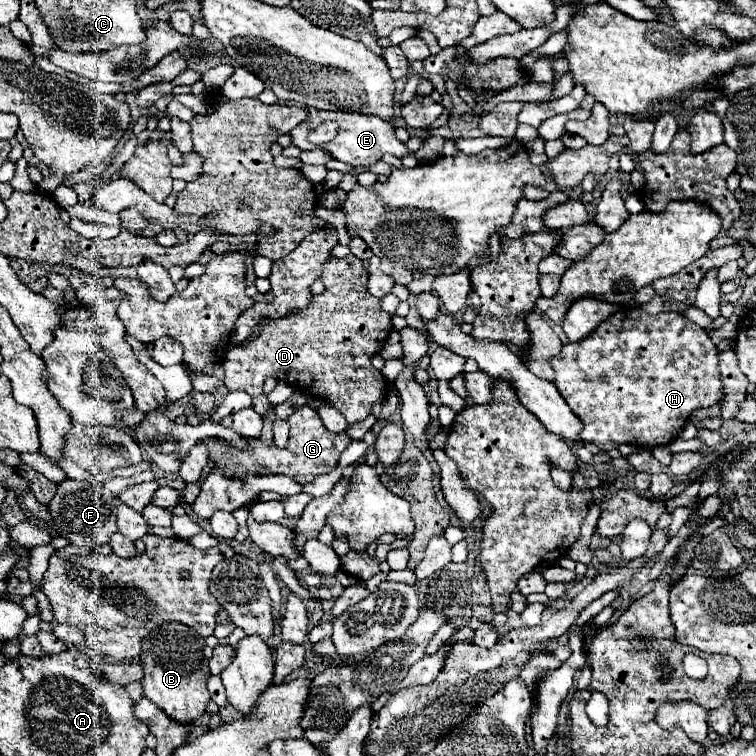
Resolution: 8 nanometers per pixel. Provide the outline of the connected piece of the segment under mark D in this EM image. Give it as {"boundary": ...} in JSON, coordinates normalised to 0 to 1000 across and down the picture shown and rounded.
{"boundary":[[[468,339],[439,341],[434,347],[434,354],[429,354],[426,373],[431,378],[429,389],[415,394],[407,402],[407,407],[402,407],[394,415],[368,422],[347,422],[341,447],[336,452],[331,452],[325,460],[307,458],[296,466],[294,474],[294,481],[299,487],[296,508],[302,516],[323,516],[331,524],[341,524],[347,521],[349,503],[362,497],[368,503],[378,503],[394,519],[429,526],[458,550],[460,561],[468,561],[484,556],[492,545],[492,534],[500,532],[503,526],[508,529],[513,521],[513,508],[505,492],[492,484],[492,471],[497,471],[500,463],[511,455],[511,447],[519,434],[519,418],[503,407],[503,394],[487,386],[484,360],[479,354],[479,347],[471,344]]]}

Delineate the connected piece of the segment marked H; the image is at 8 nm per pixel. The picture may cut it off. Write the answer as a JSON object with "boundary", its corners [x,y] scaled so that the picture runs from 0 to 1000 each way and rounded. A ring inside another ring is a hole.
{"boundary":[[[847,405],[820,407],[786,434],[780,444],[743,458],[741,468],[730,471],[725,479],[735,492],[733,508],[738,519],[772,561],[767,585],[788,587],[794,595],[810,595],[820,587],[862,595],[886,587],[918,542],[939,540],[952,532],[955,503],[950,492],[950,460],[942,455],[934,437],[894,413],[860,418]]]}

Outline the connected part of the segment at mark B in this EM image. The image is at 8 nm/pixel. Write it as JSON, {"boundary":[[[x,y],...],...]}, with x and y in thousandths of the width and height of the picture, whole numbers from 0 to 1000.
{"boundary":[[[217,825],[190,844],[190,857],[185,865],[185,878],[190,884],[190,921],[212,934],[228,952],[251,958],[262,952],[278,929],[278,915],[272,913],[272,899],[278,897],[275,873],[280,870],[280,857],[243,825]]]}

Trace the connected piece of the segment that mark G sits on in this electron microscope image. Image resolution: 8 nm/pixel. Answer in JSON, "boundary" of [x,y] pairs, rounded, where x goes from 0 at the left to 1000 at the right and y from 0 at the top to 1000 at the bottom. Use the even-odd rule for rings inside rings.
{"boundary":[[[402,534],[384,550],[384,579],[376,593],[368,593],[365,587],[349,587],[344,579],[328,579],[325,593],[315,593],[294,579],[270,579],[275,598],[283,608],[280,619],[291,619],[296,630],[307,632],[323,632],[325,627],[333,630],[352,630],[352,627],[376,627],[389,632],[397,640],[413,638],[423,627],[434,627],[447,616],[452,595],[466,585],[458,571],[442,574],[437,571],[421,545]]]}

